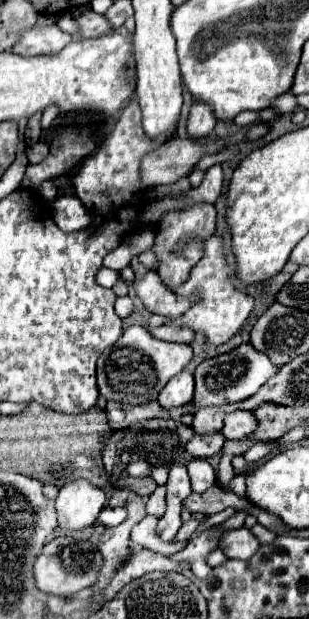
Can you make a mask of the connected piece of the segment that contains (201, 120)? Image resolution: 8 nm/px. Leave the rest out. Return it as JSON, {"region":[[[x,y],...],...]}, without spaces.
{"region":[[[193,103],[191,113],[189,113],[189,121],[187,121],[187,129],[189,129],[189,135],[193,139],[209,137],[209,133],[215,127],[215,123],[217,123],[217,119],[213,117],[213,111],[209,107]]]}

